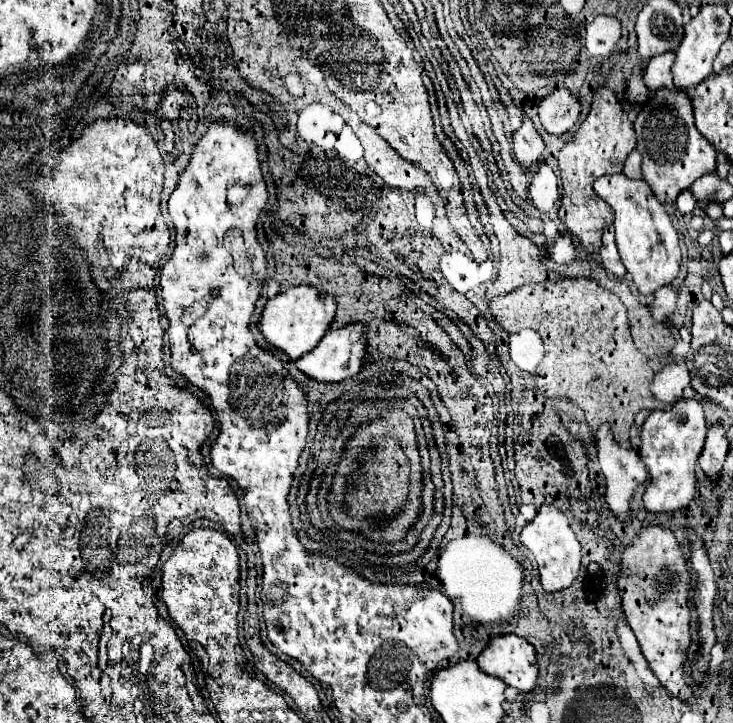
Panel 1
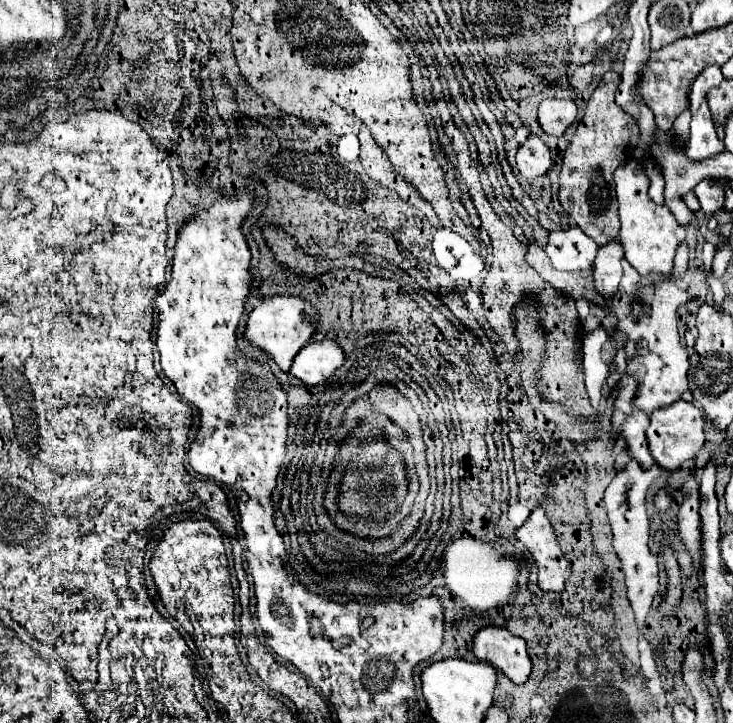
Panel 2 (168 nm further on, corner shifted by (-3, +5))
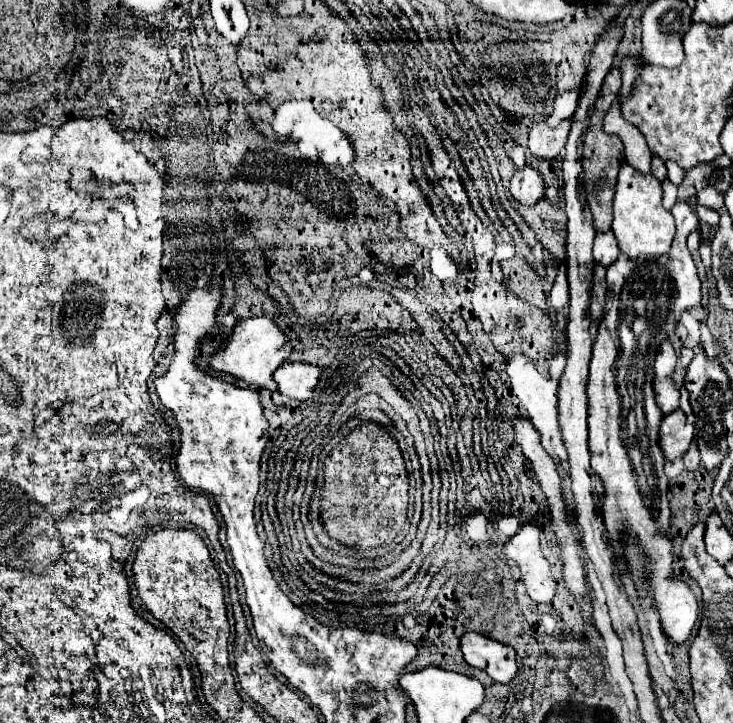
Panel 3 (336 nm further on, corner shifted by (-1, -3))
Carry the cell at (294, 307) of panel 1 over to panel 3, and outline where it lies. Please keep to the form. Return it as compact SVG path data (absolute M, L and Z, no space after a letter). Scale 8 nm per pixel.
M249 317L249 319L239 321L233 327L233 333L223 343L221 351L209 359L209 367L213 371L229 373L229 375L233 375L249 385L257 385L259 389L275 391L277 383L273 381L273 373L277 367L281 367L281 363L285 363L289 353L291 353L291 343L285 339L281 329L271 319Z

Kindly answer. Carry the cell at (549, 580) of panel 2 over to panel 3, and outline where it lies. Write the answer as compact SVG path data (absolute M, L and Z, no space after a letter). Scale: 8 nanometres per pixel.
M525 523L515 537L505 543L505 557L515 561L521 571L521 581L527 587L527 595L535 603L549 603L555 595L557 583L551 577L551 565L539 547L539 527Z

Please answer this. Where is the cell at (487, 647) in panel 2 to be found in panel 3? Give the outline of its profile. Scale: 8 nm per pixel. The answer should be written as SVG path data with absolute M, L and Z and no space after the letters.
M465 633L461 637L461 651L471 667L483 669L499 683L509 683L517 675L515 651L481 633Z

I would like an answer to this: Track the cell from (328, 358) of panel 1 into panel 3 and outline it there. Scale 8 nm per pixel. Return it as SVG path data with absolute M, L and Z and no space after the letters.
M285 363L273 373L277 391L297 401L307 401L313 397L319 377L321 369L311 363Z

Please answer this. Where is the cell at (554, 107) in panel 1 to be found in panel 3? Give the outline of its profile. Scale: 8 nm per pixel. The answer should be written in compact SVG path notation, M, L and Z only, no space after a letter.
M563 121L555 129L547 127L545 123L535 123L529 133L529 153L537 159L551 161L563 151L567 135L569 135L569 121Z

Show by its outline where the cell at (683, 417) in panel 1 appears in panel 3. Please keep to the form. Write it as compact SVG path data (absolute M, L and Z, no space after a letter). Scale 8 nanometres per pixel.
M681 409L663 417L659 445L669 461L681 457L689 449L693 437L695 437L695 427L687 423L687 417Z

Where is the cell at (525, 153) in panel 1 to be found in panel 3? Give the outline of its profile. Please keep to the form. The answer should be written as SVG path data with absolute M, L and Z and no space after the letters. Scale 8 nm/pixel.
M527 165L525 169L515 171L515 175L511 177L509 191L517 203L535 205L537 201L541 201L541 197L545 193L545 181L539 171L535 171L533 167Z

